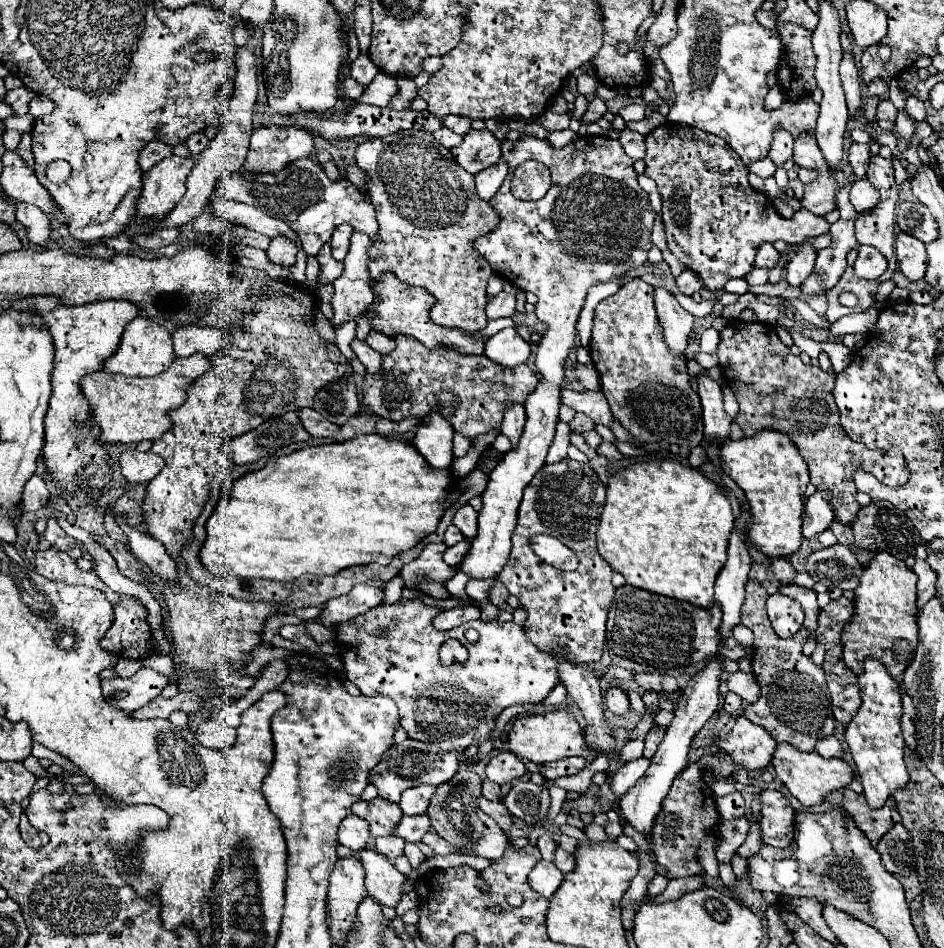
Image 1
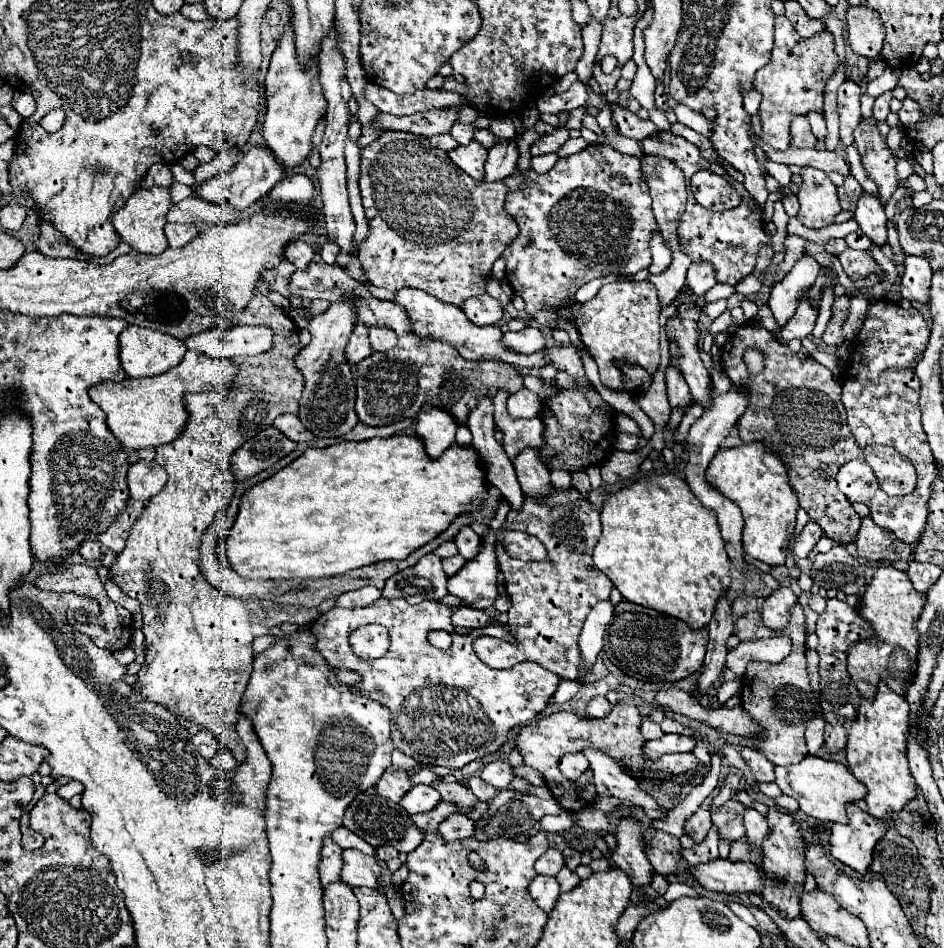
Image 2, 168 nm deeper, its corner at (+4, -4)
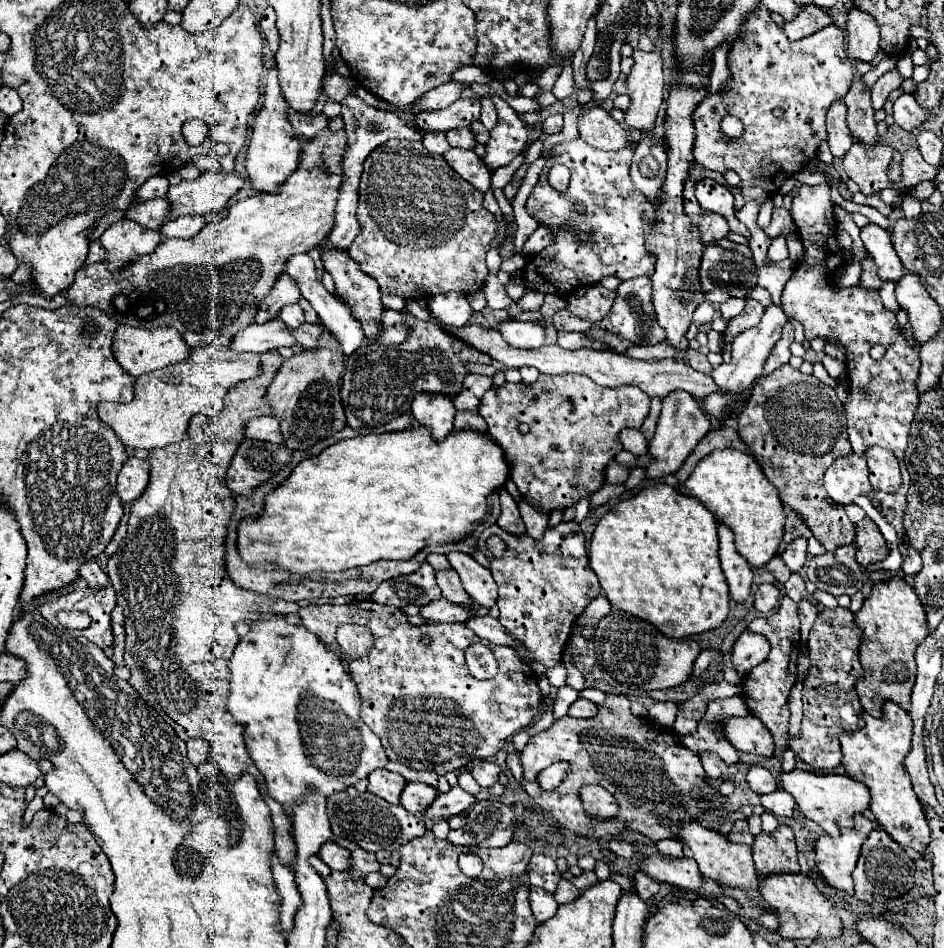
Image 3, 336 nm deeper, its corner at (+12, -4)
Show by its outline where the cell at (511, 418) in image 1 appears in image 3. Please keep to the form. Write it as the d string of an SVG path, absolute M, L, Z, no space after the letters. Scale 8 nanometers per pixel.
M521 500L519 510L521 510L521 518L523 518L525 526L527 526L527 534L529 534L533 540L541 540L541 538L543 538L543 532L547 530L549 516L533 510L533 506L529 506L525 500Z

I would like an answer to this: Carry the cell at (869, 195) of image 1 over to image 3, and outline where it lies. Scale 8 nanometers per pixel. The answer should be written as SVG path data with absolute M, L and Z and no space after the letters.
M869 224L865 228L861 228L861 240L867 248L867 252L871 254L871 258L875 260L877 266L877 276L883 282L899 282L901 276L905 274L905 268L901 264L901 260L897 258L895 248L891 246L891 238L889 234L879 228L877 224Z

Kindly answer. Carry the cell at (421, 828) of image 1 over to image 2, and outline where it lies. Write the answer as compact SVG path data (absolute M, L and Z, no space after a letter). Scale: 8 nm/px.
M441 800L435 810L429 810L429 812L423 812L423 814L413 814L413 816L411 816L411 822L413 822L421 832L427 834L427 832L435 832L437 826L439 826L439 822L441 822L445 816L453 814L453 812L457 812L457 808L455 808L453 804Z

